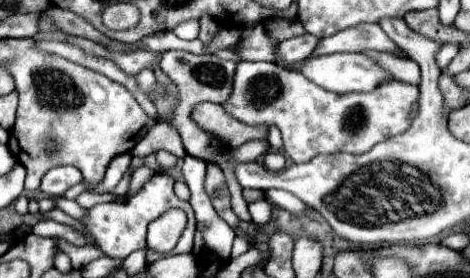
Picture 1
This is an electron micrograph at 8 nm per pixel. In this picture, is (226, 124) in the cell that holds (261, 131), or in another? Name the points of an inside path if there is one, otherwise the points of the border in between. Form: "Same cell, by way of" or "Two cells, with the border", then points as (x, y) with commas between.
Same cell, by way of (242, 132)

